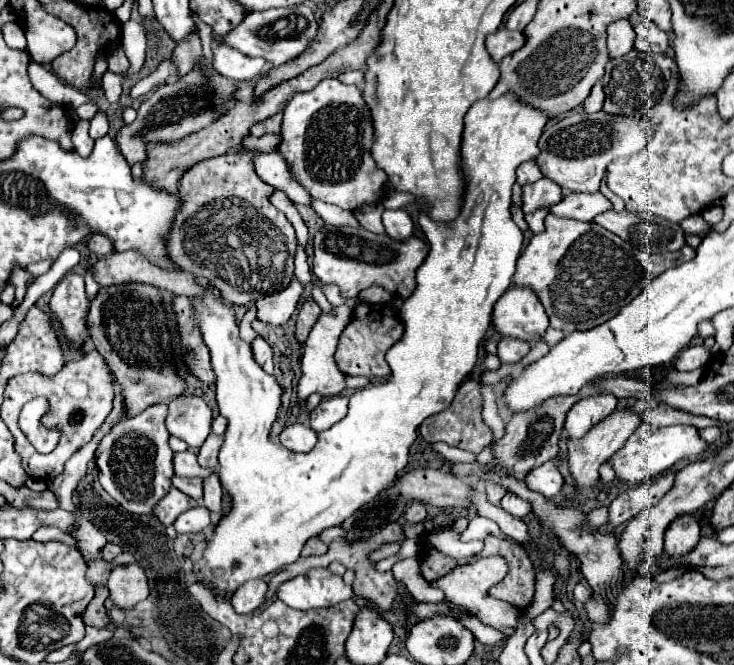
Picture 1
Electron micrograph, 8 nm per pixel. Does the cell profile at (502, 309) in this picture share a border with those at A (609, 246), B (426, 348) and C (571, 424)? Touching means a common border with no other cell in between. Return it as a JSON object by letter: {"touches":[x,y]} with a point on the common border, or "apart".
{"A":{"touches":[536,297]},"B":{"touches":[496,302]},"C":"apart"}

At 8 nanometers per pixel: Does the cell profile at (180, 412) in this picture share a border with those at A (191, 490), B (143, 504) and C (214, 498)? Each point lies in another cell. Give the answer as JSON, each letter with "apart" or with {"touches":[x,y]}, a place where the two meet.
{"A":"apart","B":{"touches":[165,421]},"C":"apart"}

